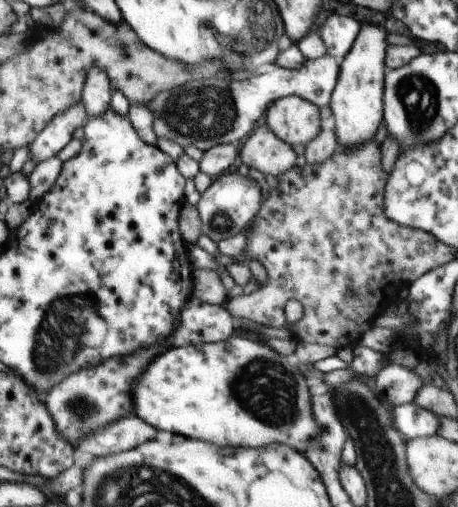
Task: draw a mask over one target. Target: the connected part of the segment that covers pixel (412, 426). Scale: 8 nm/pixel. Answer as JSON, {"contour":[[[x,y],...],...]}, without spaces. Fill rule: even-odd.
{"contour":[[[414,402],[394,407],[392,414],[396,429],[409,439],[437,435],[440,417]]]}

